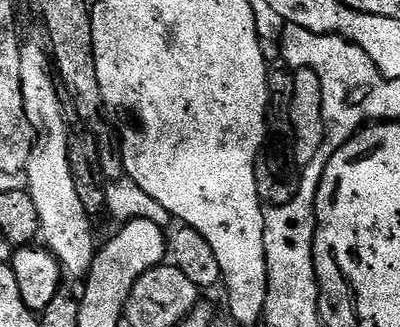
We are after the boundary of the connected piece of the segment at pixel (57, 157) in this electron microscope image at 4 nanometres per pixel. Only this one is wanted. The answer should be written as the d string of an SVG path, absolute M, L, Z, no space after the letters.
M25 39L20 46L20 89L28 127L33 134L32 153L26 169L26 191L34 198L34 206L38 206L40 236L45 240L43 243L47 250L56 257L67 275L69 272L72 276L84 278L92 268L92 261L98 256L96 240L92 237L93 221L82 206L82 198L72 177L70 131L68 132L68 124L64 121L66 104L54 75L49 49L41 44L36 40Z

